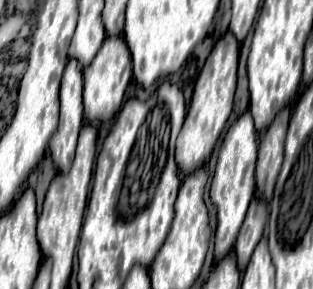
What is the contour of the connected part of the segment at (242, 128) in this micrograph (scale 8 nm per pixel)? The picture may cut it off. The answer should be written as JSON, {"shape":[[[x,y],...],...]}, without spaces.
{"shape":[[[246,110],[236,118],[234,124],[226,130],[226,136],[222,140],[220,152],[218,152],[218,162],[216,162],[216,172],[212,178],[210,186],[210,200],[216,206],[216,218],[218,218],[218,228],[216,228],[216,260],[224,258],[236,244],[238,230],[242,226],[242,220],[246,216],[248,202],[254,194],[254,170],[256,170],[256,150],[258,150],[258,132],[254,128],[254,120],[250,112]]]}

